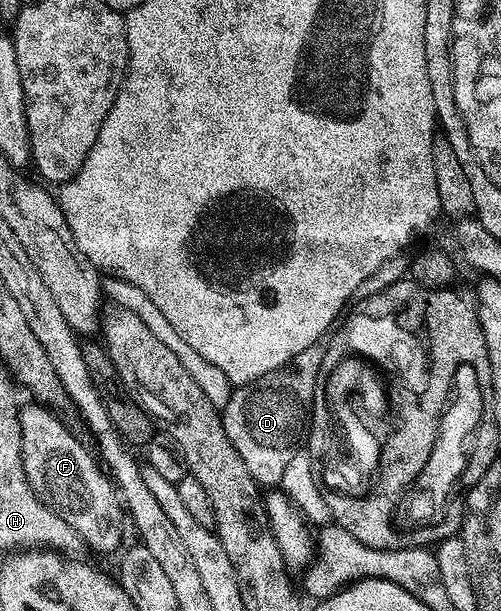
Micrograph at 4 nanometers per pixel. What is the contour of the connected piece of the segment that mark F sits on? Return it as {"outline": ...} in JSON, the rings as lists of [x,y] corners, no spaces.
{"outline":[[[30,402],[27,408],[25,405],[19,416],[24,474],[34,493],[49,506],[51,512],[60,514],[60,518],[72,526],[83,545],[86,543],[94,552],[117,553],[123,547],[124,505],[111,477],[100,467],[95,453],[93,456],[54,417],[57,415],[51,409],[37,402]]]}

